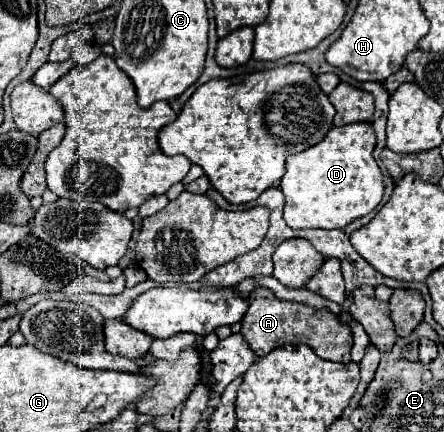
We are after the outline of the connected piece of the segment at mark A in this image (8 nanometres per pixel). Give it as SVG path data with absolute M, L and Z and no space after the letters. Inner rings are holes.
M256 288L248 296L248 312L244 314L244 320L240 322L240 334L248 342L248 346L254 350L256 356L266 356L276 346L282 346L282 342L302 342L314 348L314 352L332 362L348 362L350 350L352 350L352 332L348 326L340 324L338 318L328 308L312 308L302 302L284 302L278 300L270 290Z

